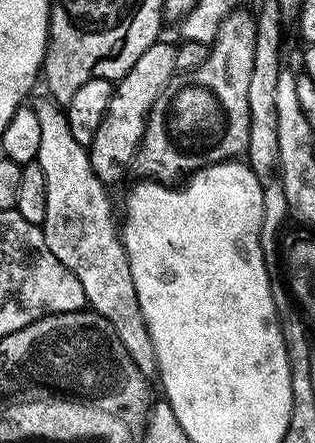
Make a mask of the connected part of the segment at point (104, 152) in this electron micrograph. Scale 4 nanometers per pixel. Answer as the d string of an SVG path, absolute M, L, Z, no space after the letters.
M158 40L146 48L146 52L138 56L138 64L134 64L134 68L130 68L130 72L115 83L110 108L106 108L106 116L99 125L92 145L88 147L90 164L105 184L118 181L127 172L128 166L130 170L135 163L144 140L144 130L148 127L148 114L153 104L165 93L164 85L173 81L172 73L177 73L177 47L164 41Z

